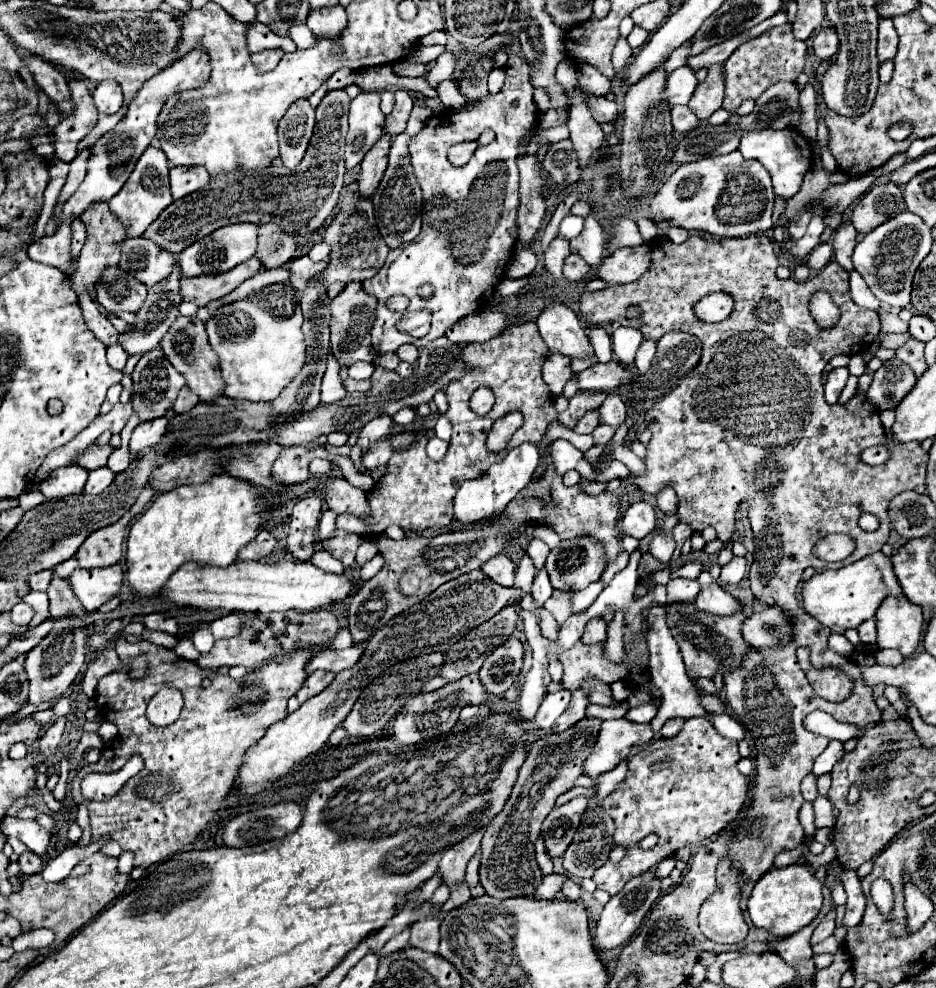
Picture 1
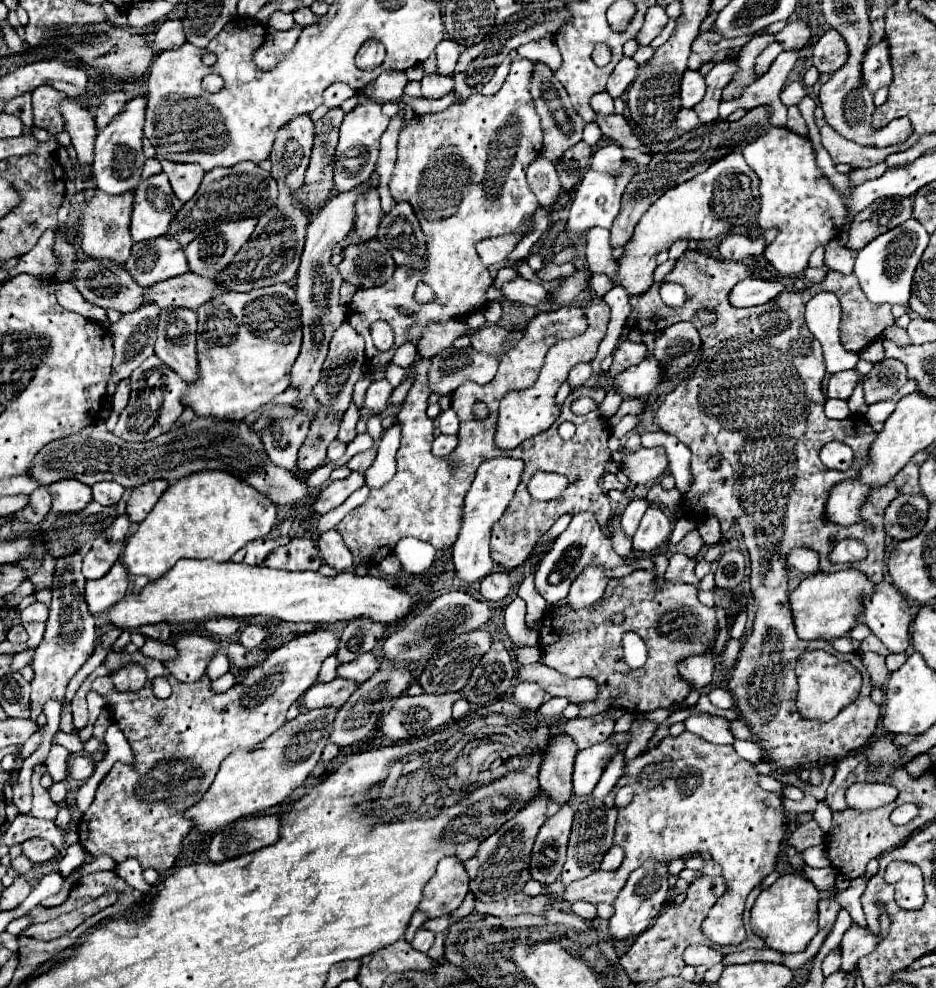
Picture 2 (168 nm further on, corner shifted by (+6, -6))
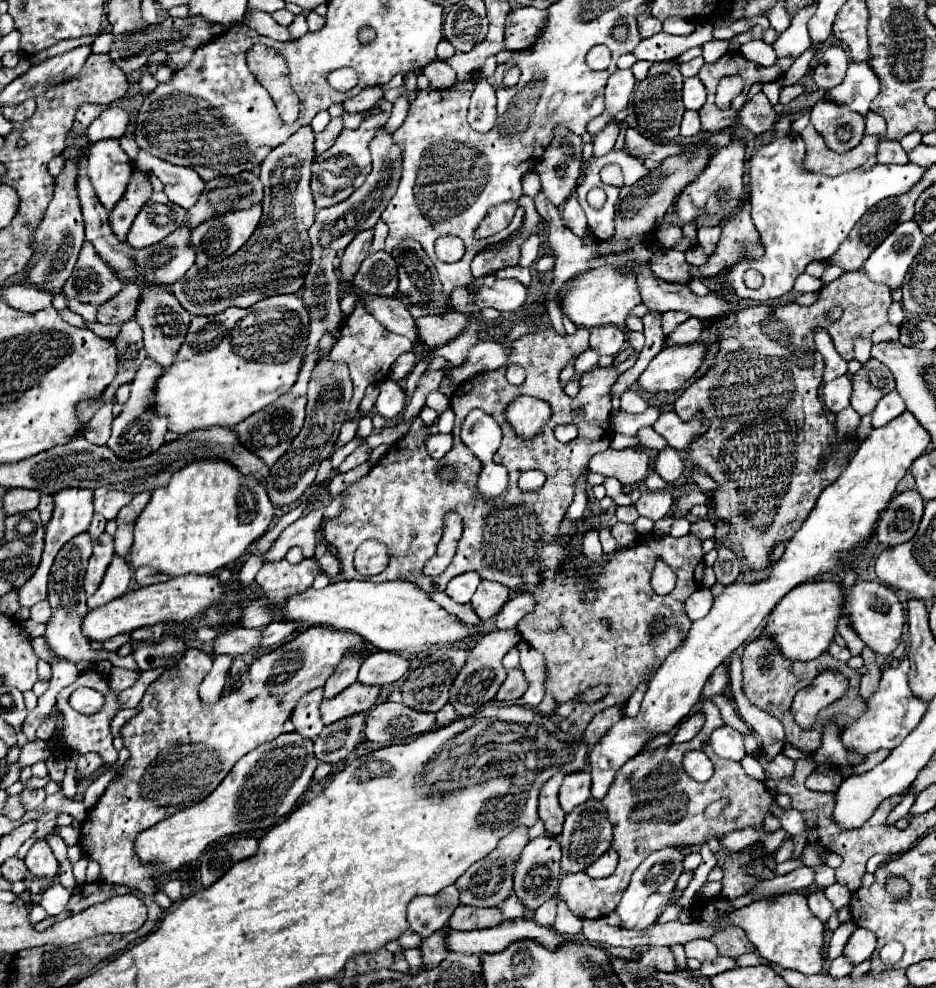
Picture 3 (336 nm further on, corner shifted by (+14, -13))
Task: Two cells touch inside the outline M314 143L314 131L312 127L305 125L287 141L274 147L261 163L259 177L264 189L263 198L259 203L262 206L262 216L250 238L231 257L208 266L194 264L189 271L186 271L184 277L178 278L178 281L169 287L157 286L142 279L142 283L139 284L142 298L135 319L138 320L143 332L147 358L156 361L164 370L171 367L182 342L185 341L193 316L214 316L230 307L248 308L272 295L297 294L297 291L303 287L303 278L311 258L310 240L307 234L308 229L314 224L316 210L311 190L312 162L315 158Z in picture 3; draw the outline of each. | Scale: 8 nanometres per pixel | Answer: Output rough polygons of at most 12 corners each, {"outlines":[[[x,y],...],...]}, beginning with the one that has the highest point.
{"outlines":[[[315,134],[261,163],[262,216],[169,290],[193,316],[297,294],[311,258]],[[143,279],[135,319],[147,358],[166,370],[193,315]]]}

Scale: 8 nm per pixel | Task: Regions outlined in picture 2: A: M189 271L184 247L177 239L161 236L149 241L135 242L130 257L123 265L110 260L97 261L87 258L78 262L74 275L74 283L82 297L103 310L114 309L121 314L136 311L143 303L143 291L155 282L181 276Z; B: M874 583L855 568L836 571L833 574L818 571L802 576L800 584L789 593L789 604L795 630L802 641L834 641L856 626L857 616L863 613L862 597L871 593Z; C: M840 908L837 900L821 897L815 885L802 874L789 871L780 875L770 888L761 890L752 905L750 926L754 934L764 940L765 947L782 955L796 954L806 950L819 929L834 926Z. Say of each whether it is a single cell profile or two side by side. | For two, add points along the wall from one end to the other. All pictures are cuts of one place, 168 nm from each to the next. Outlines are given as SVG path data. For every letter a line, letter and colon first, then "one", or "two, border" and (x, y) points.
A: two, border (123, 265), (127, 272), (144, 289)
B: one
C: two, border (821, 897), (816, 905), (819, 928)

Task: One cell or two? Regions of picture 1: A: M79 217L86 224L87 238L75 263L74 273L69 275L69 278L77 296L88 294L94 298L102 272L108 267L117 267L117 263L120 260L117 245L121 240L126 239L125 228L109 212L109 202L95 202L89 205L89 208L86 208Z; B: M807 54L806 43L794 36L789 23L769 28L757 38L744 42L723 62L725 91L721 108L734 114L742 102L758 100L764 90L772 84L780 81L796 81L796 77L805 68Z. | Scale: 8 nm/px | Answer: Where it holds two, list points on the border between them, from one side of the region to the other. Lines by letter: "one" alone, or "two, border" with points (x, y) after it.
A: one
B: one

